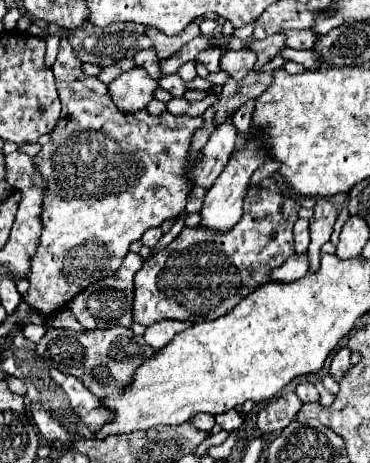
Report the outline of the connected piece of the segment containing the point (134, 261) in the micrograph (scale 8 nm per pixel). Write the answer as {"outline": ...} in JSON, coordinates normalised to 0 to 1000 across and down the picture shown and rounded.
{"outline":[[[346,544],[346,553],[335,557],[330,575],[292,600],[265,605],[254,613],[243,613],[232,626],[222,626],[205,648],[195,648],[195,657],[184,657],[184,665],[200,674],[200,683],[211,687],[211,695],[238,708],[303,708],[303,704],[351,704],[357,700],[357,622],[362,622],[362,592],[378,583],[384,575],[384,553]]]}

